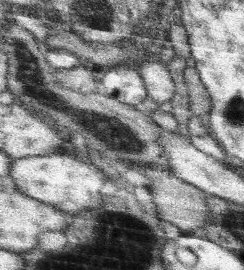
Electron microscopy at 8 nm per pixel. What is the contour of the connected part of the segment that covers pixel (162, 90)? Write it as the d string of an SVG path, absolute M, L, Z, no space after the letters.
M145 59L137 64L137 69L145 78L149 94L155 101L162 104L175 98L177 86L167 63Z

